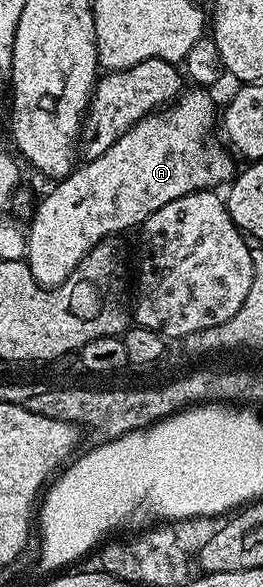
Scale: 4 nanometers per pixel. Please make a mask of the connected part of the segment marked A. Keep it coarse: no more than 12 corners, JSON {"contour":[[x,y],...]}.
{"contour":[[187,89],[43,196],[39,286],[164,204],[233,179],[214,102]]}

